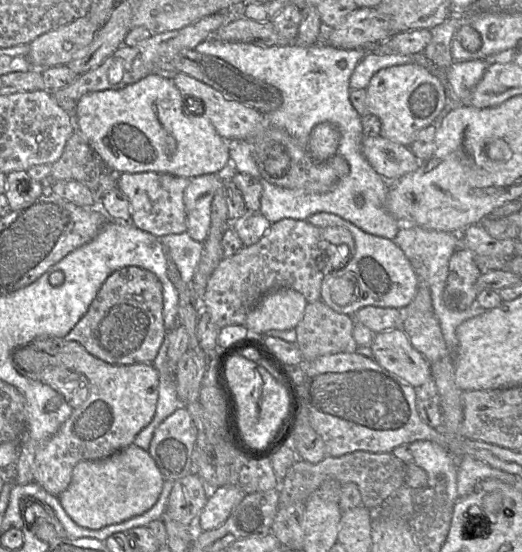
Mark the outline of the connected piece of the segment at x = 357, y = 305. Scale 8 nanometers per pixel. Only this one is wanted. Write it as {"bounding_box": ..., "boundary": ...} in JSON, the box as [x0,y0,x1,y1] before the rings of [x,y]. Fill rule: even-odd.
{"bounding_box":[307,212,418,316],"boundary":[[[320,212],[307,222],[319,228],[338,226],[348,229],[355,243],[355,250],[346,264],[338,263],[337,271],[326,274],[321,283],[321,301],[339,314],[353,316],[367,306],[405,308],[414,299],[418,277],[403,250],[393,240],[368,234],[341,217]]]}

